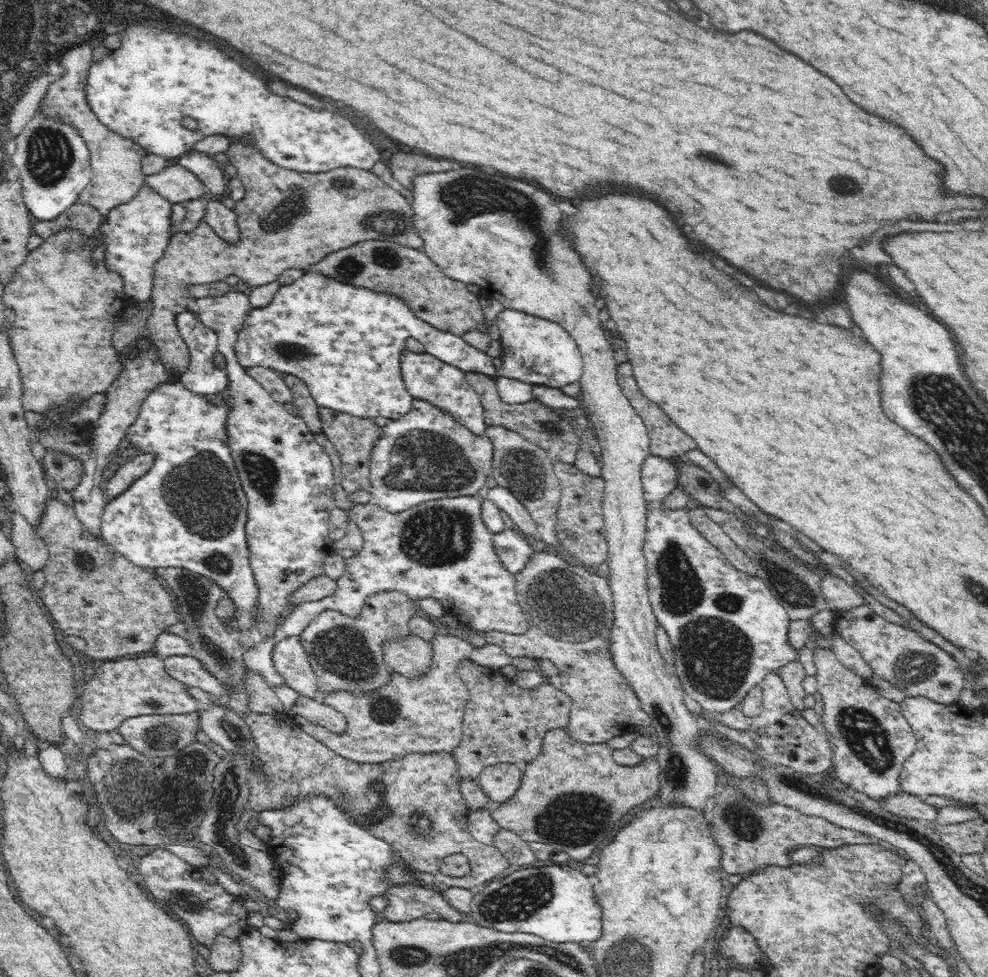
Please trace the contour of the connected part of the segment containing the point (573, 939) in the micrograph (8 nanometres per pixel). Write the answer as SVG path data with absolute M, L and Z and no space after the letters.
M526 867L476 890L470 906L467 919L508 934L528 933L560 944L582 944L602 938L602 909L595 897L594 883L589 874L574 868Z

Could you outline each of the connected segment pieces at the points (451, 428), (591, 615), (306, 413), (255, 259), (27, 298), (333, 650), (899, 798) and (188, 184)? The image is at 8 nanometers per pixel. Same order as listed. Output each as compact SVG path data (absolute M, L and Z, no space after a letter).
M414 399L411 412L398 420L390 419L382 428L382 434L376 441L370 458L370 484L368 490L375 505L400 514L418 506L422 502L438 498L460 498L463 495L476 497L482 488L486 488L486 479L491 476L493 468L493 444L485 435L474 434L457 422L453 416L442 412L430 402Z
M543 550L534 553L526 566L515 575L518 604L529 620L529 632L522 635L510 635L498 631L481 632L470 629L489 645L496 645L511 657L546 659L552 661L558 669L558 675L546 677L546 682L572 699L572 708L565 731L578 743L604 743L616 736L630 734L637 730L651 729L650 715L641 707L641 702L624 677L616 669L611 654L610 631L605 630L604 616L613 610L613 596L606 577L599 577L597 572L587 566L578 566L578 562L567 562L567 557L558 558L558 554Z
M284 374L283 379L292 391L293 400L291 404L295 406L298 416L302 418L314 434L322 433L322 421L319 415L320 408L317 406L314 397L311 396L310 389L302 380L290 374Z
M234 142L226 151L228 163L237 169L237 176L245 188L245 196L236 201L233 211L237 216L236 222L240 228L240 238L233 243L222 237L204 220L189 233L180 232L171 236L170 242L162 258L154 268L154 292L151 302L153 310L147 321L147 332L158 349L158 358L165 365L175 380L186 374L190 366L190 353L187 352L186 341L182 333L178 332L178 314L187 309L187 302L192 299L190 286L226 281L228 276L236 276L246 282L246 286L256 288L263 284L270 284L291 269L304 270L310 264L319 264L326 254L334 250L342 250L354 242L388 241L413 249L422 249L424 241L412 226L412 201L404 198L377 175L368 170L353 167L340 167L324 174L298 174L294 170L283 169L272 162L266 162L264 155L256 150L254 144L239 144Z
M62 230L58 234L51 235L50 238L45 239L44 243L36 249L30 251L28 254L28 264L20 270L16 282L12 282L10 286L4 287L4 302L6 306L14 312L14 320L8 324L8 338L10 338L10 346L14 350L14 358L20 366L20 374L22 374L22 384L24 384L22 394L22 406L25 411L32 413L44 414L48 410L56 410L60 405L74 405L78 404L78 400L86 400L90 396L100 393L105 393L110 384L114 382L119 376L120 366L118 364L118 353L112 345L112 336L116 331L117 325L114 318L114 312L120 310L122 306L118 304L118 300L126 300L127 295L123 287L123 280L118 273L108 271L105 266L105 262L101 262L100 265L94 266L92 262L91 252L88 247L84 246L85 237L77 230Z
M402 592L372 594L358 619L334 610L323 611L299 637L317 677L317 686L325 695L338 691L354 695L374 695L386 687L392 671L383 653L384 643L412 635L410 621L422 615L421 609Z
M892 794L884 800L878 800L877 804L890 814L902 818L914 819L917 821L935 821L937 808L925 803L924 798L912 796L911 794Z
M178 164L170 166L158 174L146 176L146 183L152 185L152 188L172 205L200 199L207 193L206 185L198 180L196 174Z

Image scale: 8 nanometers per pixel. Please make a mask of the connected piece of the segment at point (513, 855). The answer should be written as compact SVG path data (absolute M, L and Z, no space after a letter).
M500 829L493 838L493 844L500 849L506 859L518 866L530 866L537 857L532 853L528 842L510 829Z

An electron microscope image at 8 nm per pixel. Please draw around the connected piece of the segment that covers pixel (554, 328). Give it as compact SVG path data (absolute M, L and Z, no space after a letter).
M508 309L498 315L496 322L502 335L500 357L503 360L497 376L559 389L579 382L583 372L582 355L574 337L564 327L538 315Z

